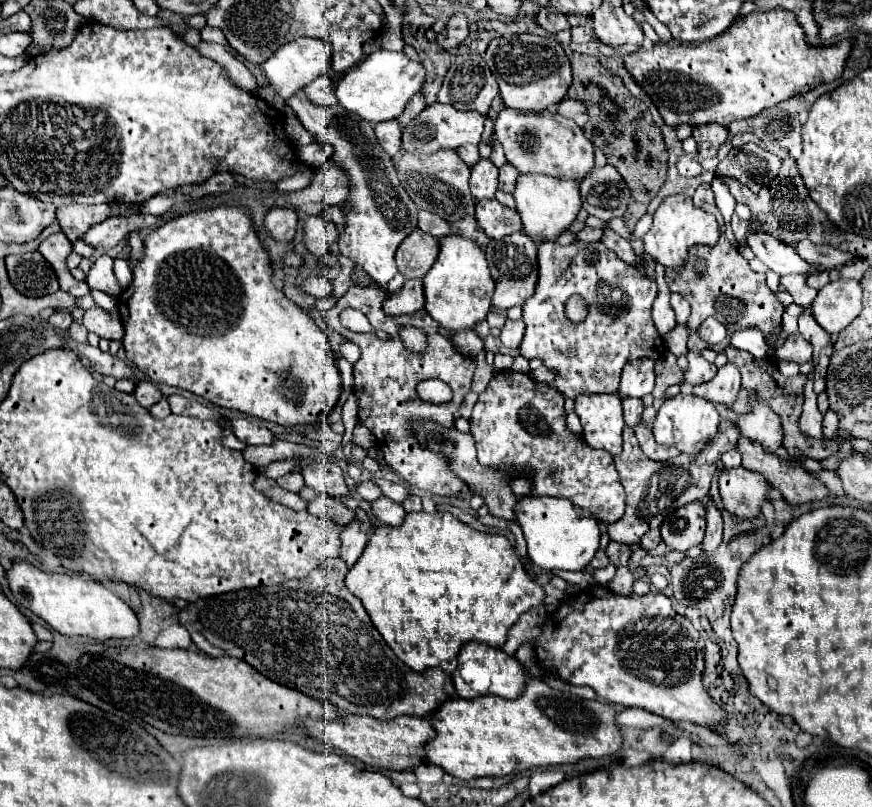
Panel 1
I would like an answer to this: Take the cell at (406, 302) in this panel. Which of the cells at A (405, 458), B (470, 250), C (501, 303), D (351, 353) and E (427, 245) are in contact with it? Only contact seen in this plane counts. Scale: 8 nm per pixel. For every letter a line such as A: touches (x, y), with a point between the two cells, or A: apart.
A: touches (399, 315)
B: touches (424, 293)
C: apart
D: apart
E: touches (414, 277)

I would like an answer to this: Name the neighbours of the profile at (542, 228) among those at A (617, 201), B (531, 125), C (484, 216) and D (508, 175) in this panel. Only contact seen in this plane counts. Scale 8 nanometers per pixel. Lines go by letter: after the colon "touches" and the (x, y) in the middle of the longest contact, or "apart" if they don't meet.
A: touches (580, 194)
B: touches (550, 175)
C: touches (520, 219)
D: touches (516, 183)

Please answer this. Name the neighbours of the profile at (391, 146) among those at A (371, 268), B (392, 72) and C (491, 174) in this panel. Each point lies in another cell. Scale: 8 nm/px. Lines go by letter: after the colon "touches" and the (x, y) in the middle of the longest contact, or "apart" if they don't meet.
A: touches (381, 144)
B: touches (385, 120)
C: apart

